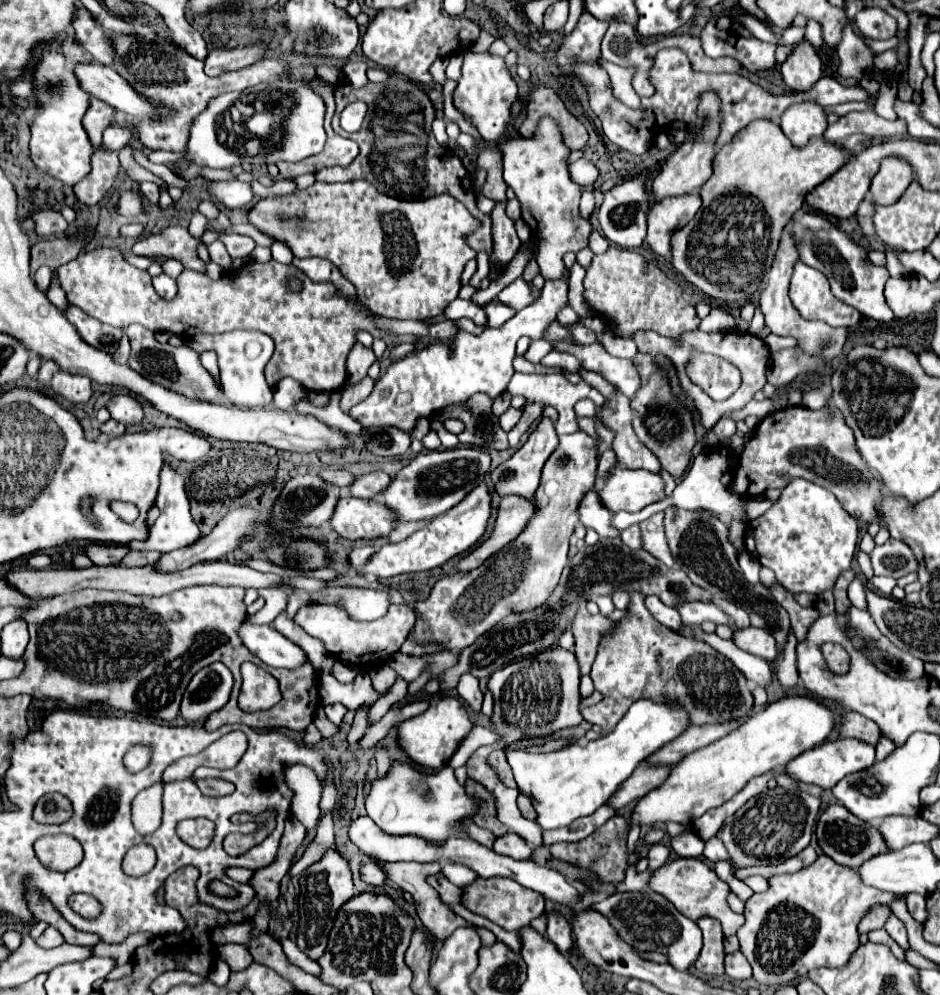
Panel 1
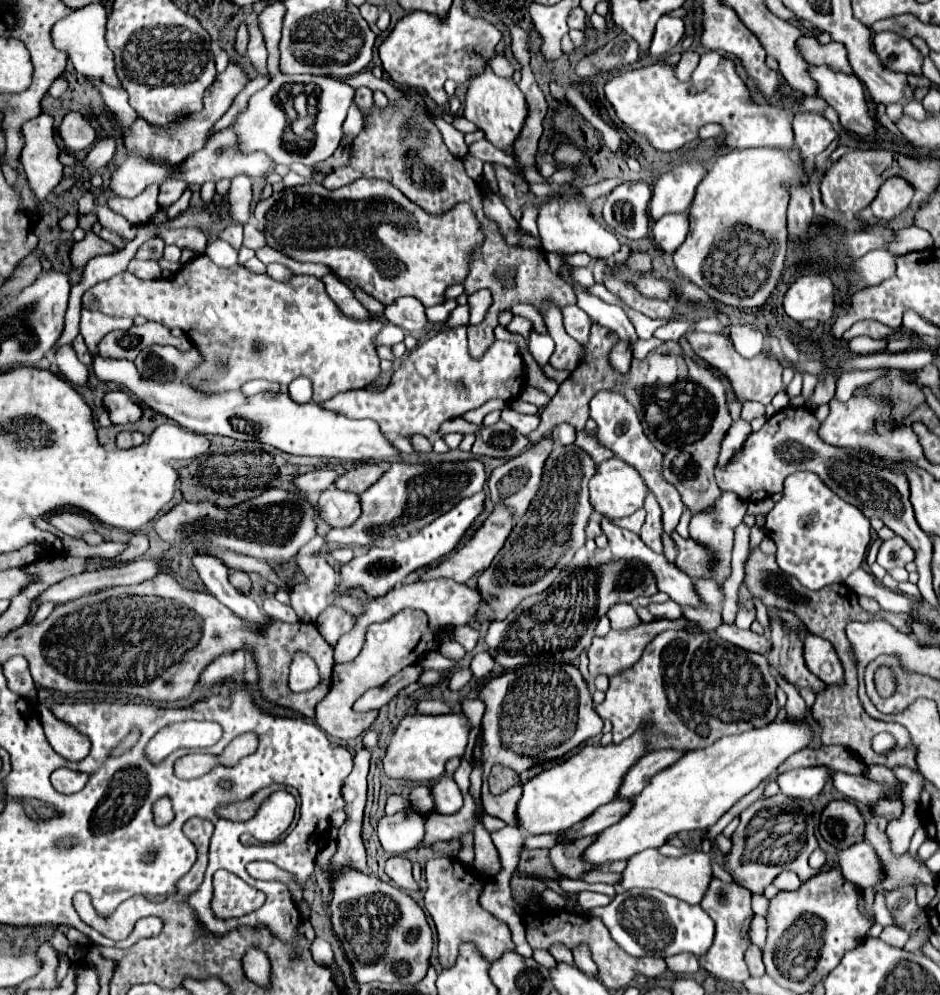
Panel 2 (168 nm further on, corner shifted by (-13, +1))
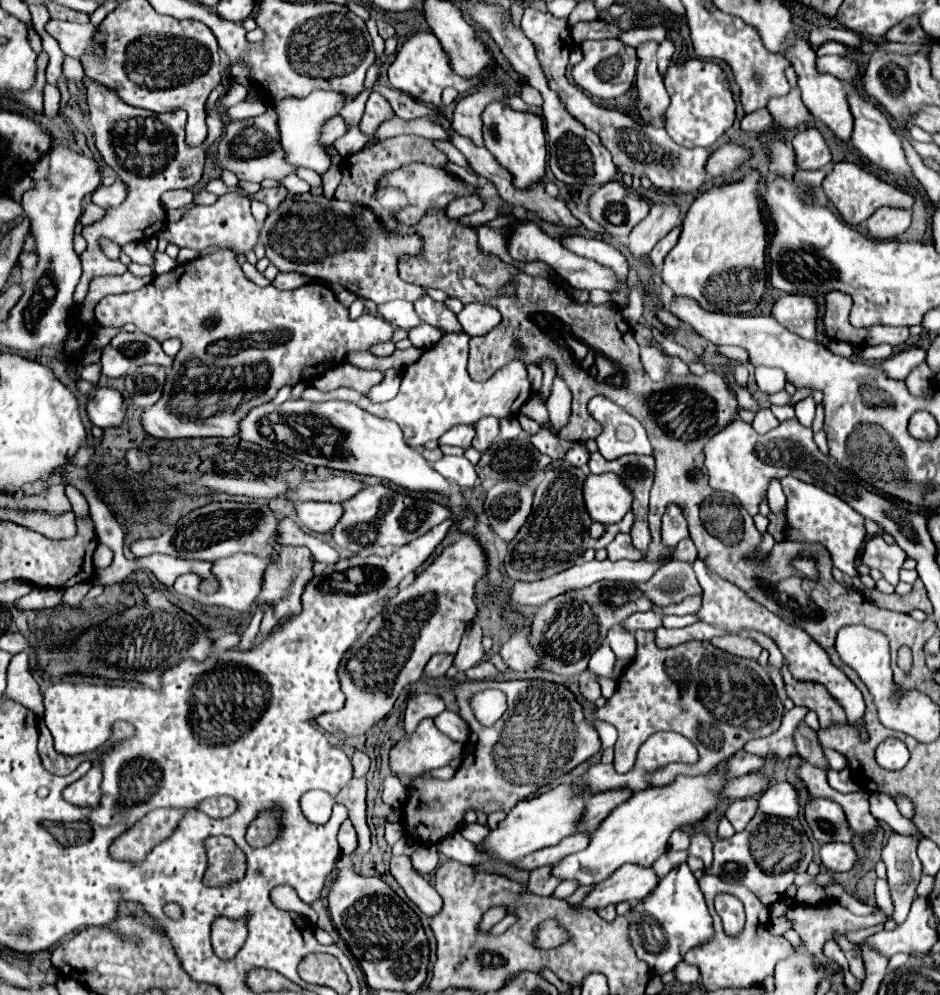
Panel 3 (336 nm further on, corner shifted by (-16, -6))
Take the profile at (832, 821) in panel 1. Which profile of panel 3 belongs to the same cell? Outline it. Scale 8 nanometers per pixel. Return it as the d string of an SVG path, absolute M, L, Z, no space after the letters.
M830 799L808 801L806 821L820 843L850 843L854 839L854 831L850 829L842 807Z

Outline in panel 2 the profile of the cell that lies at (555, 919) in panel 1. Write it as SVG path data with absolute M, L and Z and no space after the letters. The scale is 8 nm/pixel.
M587 948L575 950L573 956L575 956L575 966L577 966L583 974L587 974L587 976L597 976L597 966L595 966L595 962L591 960L591 952L589 952Z

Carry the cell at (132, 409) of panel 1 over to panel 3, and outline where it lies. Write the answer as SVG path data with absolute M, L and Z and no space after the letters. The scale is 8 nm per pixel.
M94 387L90 391L86 411L90 421L102 429L120 427L126 417L122 395L116 389L108 389L108 387Z

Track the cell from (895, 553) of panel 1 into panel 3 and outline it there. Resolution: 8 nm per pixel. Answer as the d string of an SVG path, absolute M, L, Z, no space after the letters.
M880 535L868 539L862 553L862 563L870 569L878 569L884 575L884 579L892 585L898 583L898 573L906 559L908 555L904 549L900 549L900 545L888 545Z

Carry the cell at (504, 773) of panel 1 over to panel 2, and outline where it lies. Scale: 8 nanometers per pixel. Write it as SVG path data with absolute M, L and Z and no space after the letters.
M495 766L495 768L491 770L491 774L489 774L489 790L491 790L493 794L505 792L505 790L509 790L509 788L515 786L515 784L519 784L519 780L517 780L515 772L509 770L509 768Z

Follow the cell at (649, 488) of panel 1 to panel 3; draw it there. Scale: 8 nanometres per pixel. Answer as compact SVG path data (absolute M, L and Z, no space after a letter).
M614 473L586 477L584 501L590 517L602 525L622 521L622 517L632 509L632 497L632 491Z

